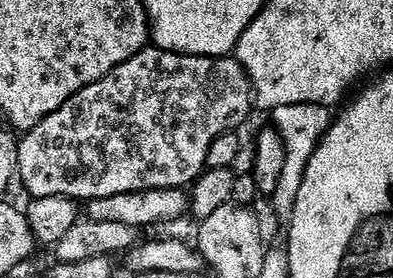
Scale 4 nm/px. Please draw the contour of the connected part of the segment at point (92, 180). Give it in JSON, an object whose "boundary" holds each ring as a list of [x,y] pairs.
{"boundary":[[[147,46],[142,51],[137,52],[135,56],[128,62],[124,62],[120,66],[116,66],[116,70],[106,73],[104,78],[100,78],[92,86],[88,86],[84,90],[80,90],[68,102],[64,102],[64,106],[60,106],[60,110],[56,110],[52,114],[48,114],[48,118],[44,118],[32,131],[25,133],[16,144],[16,176],[22,184],[31,193],[29,194],[33,199],[40,200],[44,198],[56,198],[57,196],[67,196],[69,200],[75,202],[89,202],[91,200],[99,200],[100,198],[112,198],[116,195],[132,194],[133,192],[147,192],[148,190],[156,190],[157,188],[180,188],[185,189],[187,186],[193,185],[194,181],[202,175],[206,165],[206,155],[210,152],[214,145],[214,141],[223,139],[227,135],[230,124],[238,124],[250,112],[250,104],[252,108],[252,85],[241,64],[235,62],[230,58],[215,58],[212,56],[182,56],[178,52],[164,52],[160,48]]]}

